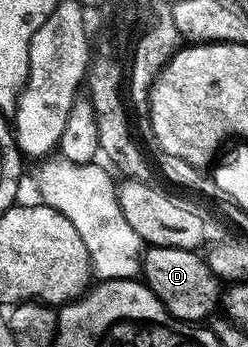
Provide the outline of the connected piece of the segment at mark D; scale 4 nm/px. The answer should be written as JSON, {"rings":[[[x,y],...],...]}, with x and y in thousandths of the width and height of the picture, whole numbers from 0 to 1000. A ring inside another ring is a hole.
{"rings":[[[597,706],[569,732],[569,801],[589,824],[641,856],[661,888],[698,914],[722,916],[738,928],[802,934],[823,922],[847,919],[871,902],[875,885],[891,870],[887,804],[871,801],[867,787],[835,769],[831,752],[778,720]]]}

